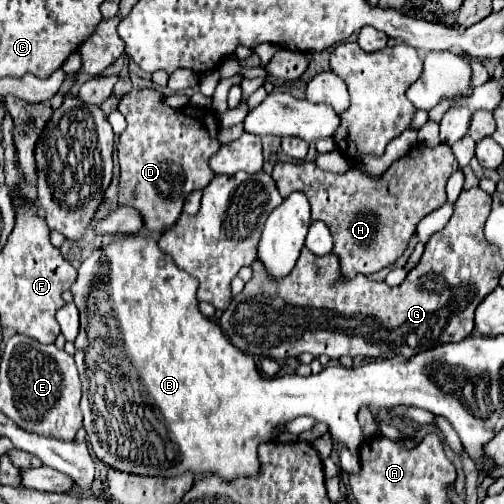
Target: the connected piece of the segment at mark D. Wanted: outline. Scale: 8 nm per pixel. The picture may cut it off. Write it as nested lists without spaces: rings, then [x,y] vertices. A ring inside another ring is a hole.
[[[138,88],[138,90],[124,94],[120,98],[118,112],[122,112],[128,122],[126,130],[120,134],[120,140],[118,140],[118,158],[120,158],[118,202],[140,210],[144,218],[144,226],[148,230],[166,230],[180,216],[184,198],[192,190],[202,190],[214,178],[214,172],[208,160],[222,146],[218,140],[218,132],[220,132],[218,116],[212,110],[196,108],[196,106],[170,108],[164,102],[164,94],[154,88]]]

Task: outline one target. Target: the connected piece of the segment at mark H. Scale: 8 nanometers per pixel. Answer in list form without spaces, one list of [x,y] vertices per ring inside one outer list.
[[[416,144],[408,156],[396,160],[380,180],[364,176],[360,168],[352,166],[344,174],[320,170],[314,162],[278,162],[272,178],[282,196],[300,190],[308,196],[312,220],[328,224],[334,238],[334,254],[340,258],[342,274],[354,278],[356,274],[374,274],[394,264],[408,240],[416,232],[418,222],[446,202],[446,180],[458,170],[456,156],[450,146],[438,144],[434,148]]]

